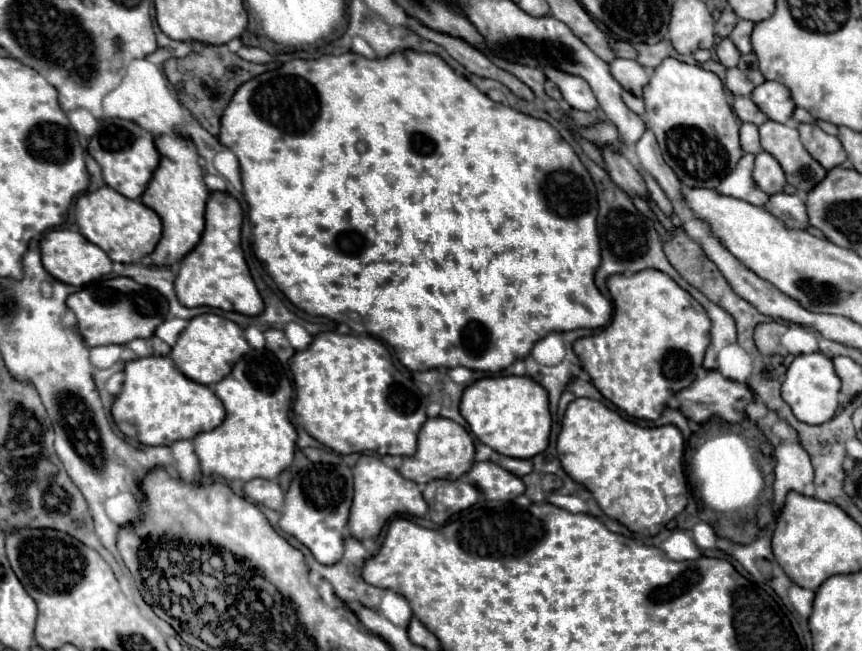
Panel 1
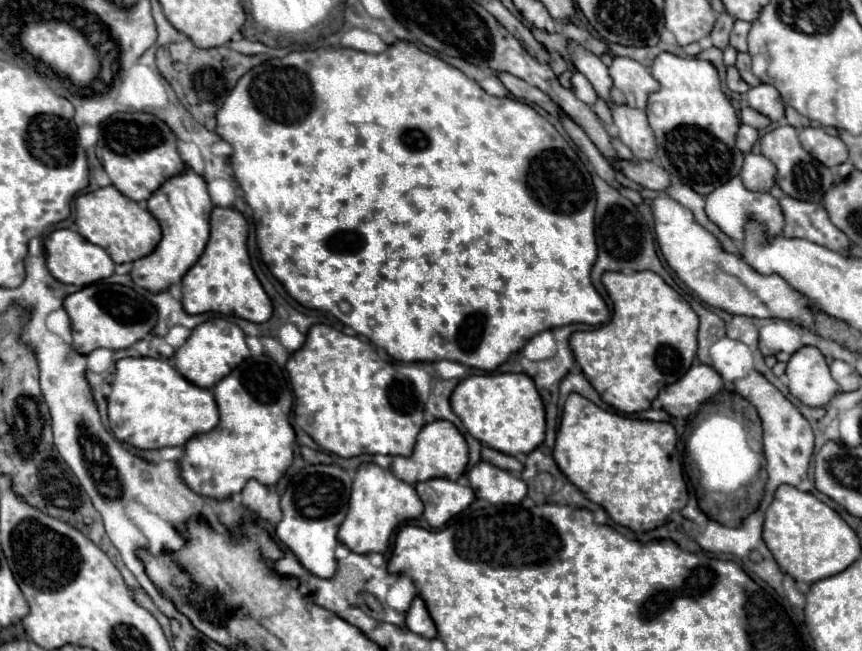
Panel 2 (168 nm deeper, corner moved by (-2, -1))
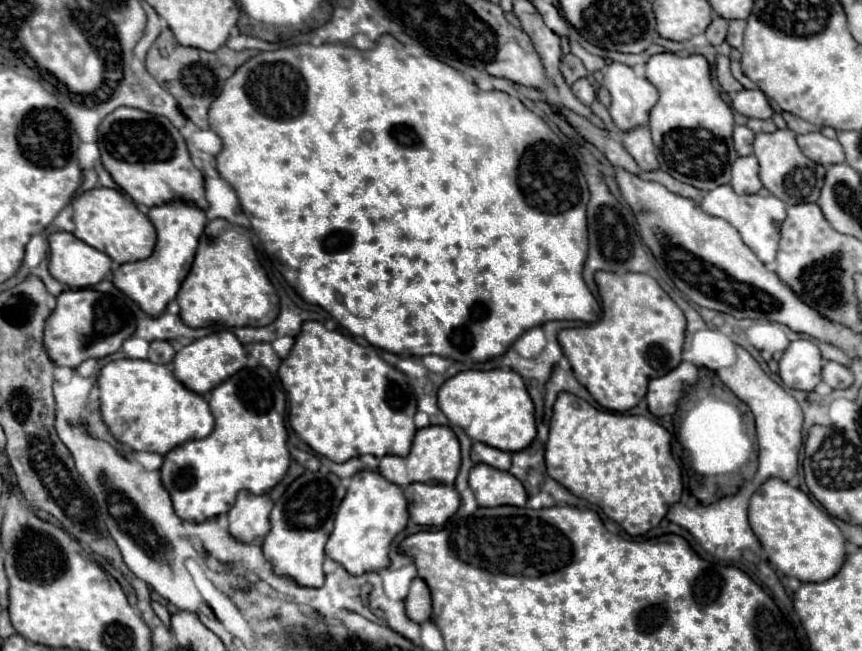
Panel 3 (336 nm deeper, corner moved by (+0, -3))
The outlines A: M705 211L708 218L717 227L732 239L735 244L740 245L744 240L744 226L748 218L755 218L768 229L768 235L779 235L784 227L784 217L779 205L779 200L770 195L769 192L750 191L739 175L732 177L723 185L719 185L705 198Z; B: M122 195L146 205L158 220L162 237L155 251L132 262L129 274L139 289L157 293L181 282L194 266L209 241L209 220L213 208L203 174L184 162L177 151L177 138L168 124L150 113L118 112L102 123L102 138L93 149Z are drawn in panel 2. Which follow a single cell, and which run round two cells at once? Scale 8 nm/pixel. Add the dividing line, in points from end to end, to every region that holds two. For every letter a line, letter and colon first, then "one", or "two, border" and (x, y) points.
A: one
B: two, border (188, 164), (179, 172), (170, 176), (146, 200), (145, 204)

